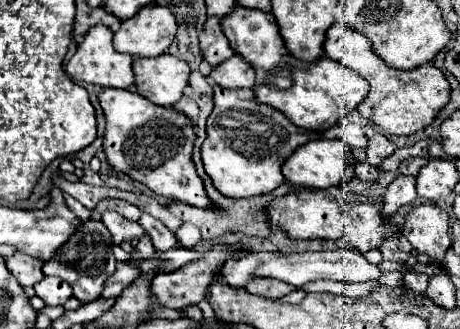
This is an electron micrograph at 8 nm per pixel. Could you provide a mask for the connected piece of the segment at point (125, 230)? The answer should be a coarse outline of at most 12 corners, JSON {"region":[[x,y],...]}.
{"region":[[115,211],[103,213],[115,245],[139,241],[147,235]]}

